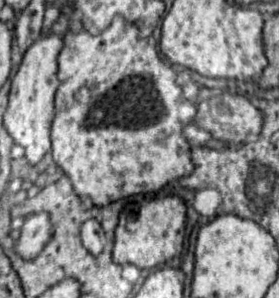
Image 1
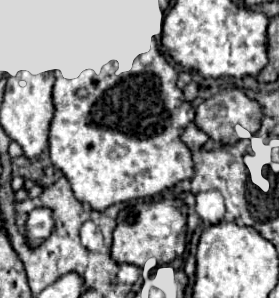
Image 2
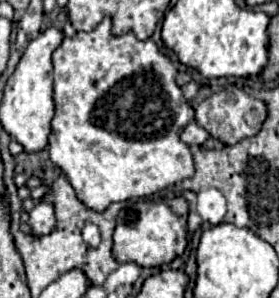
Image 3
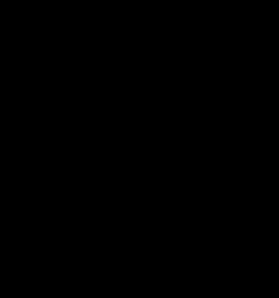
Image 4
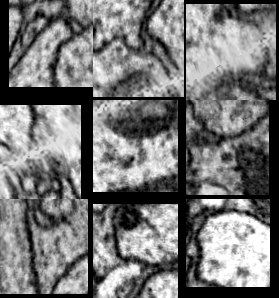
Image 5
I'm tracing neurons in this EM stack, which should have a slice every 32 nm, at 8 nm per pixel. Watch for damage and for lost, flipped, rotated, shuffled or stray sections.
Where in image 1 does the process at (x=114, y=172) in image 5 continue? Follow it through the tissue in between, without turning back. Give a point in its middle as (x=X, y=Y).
(x=115, y=123)

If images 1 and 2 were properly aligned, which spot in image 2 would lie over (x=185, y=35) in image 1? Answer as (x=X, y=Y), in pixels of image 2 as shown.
(x=189, y=34)

